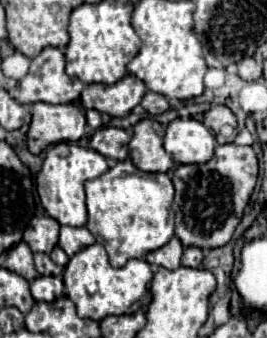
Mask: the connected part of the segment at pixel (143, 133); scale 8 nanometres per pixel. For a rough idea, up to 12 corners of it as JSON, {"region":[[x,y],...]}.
{"region":[[157,120],[133,126],[129,158],[143,172],[169,172]]}

